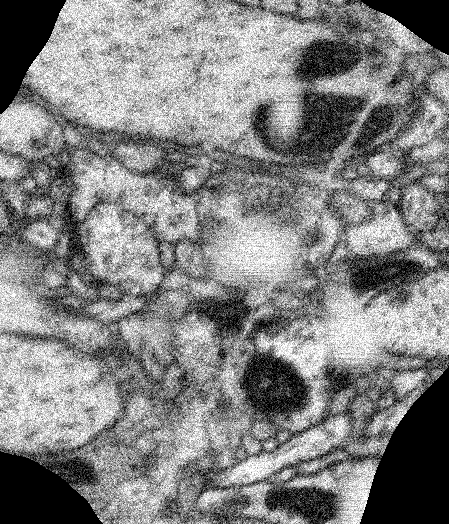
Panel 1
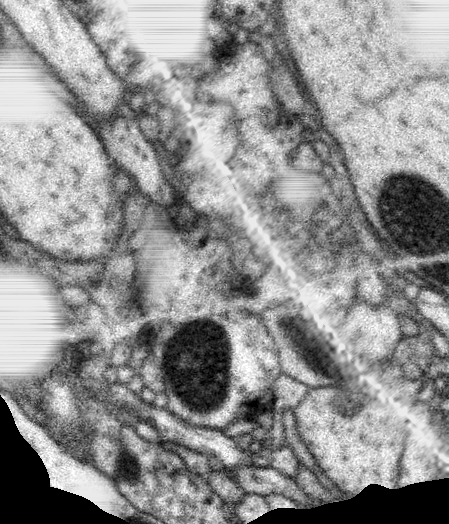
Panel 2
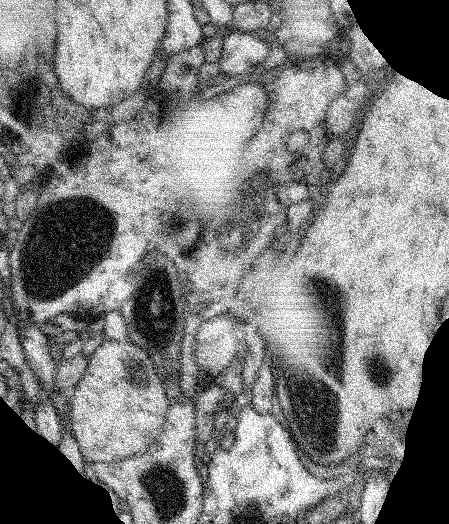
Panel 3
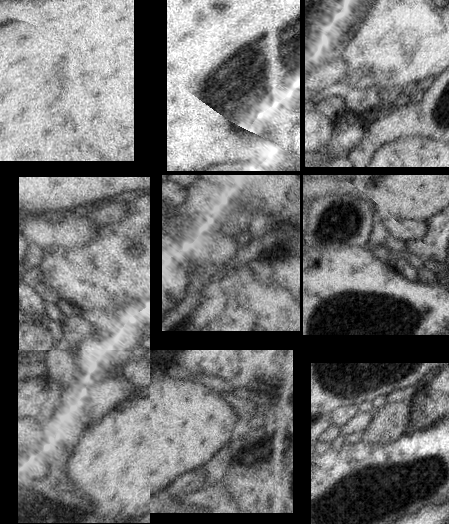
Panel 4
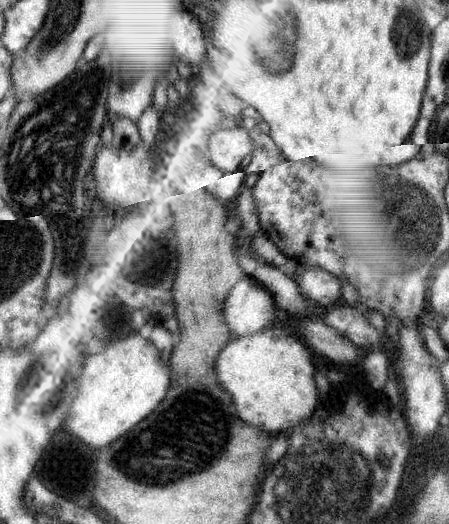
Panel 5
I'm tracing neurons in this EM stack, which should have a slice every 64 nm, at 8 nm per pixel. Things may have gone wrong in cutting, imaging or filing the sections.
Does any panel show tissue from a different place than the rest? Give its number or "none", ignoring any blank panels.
5

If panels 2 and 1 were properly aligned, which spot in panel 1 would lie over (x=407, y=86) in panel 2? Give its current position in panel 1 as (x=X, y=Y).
(x=198, y=52)

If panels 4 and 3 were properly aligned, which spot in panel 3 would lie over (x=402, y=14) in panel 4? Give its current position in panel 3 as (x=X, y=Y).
(x=273, y=478)

